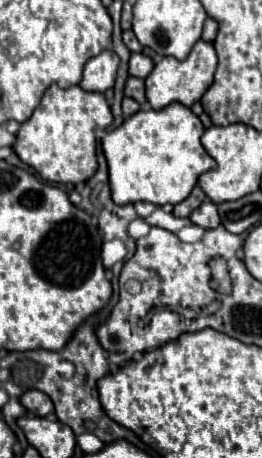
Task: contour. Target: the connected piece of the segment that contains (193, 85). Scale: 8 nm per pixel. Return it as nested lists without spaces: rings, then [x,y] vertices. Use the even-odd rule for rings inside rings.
[[[200,39],[190,55],[186,59],[174,59],[174,57],[162,57],[152,73],[146,77],[146,99],[148,103],[152,105],[152,109],[164,109],[172,103],[180,103],[184,107],[190,107],[192,103],[200,101],[202,93],[210,87],[212,83],[212,77],[214,77],[214,71],[216,71],[216,63],[218,63],[218,57],[216,57],[216,51],[214,51],[214,45],[210,41],[204,41]]]

